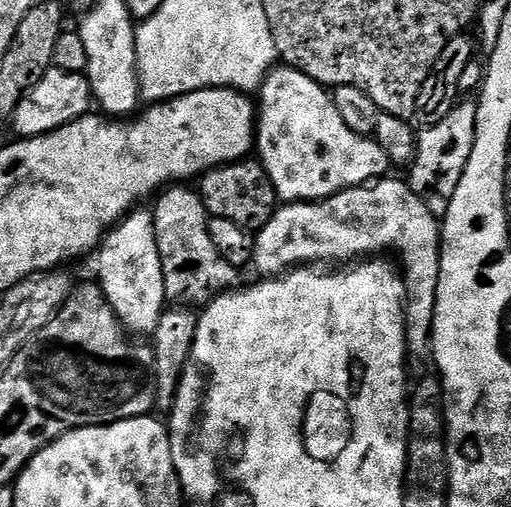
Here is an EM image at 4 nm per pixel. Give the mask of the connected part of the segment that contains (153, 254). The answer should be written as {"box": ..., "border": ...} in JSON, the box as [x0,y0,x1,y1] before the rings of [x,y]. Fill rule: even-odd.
{"box":[98,210,166,338],"border":[[[133,210],[129,212],[104,237],[98,249],[98,257],[100,256],[100,277],[98,277],[98,283],[100,289],[106,294],[106,298],[114,310],[114,314],[118,317],[121,324],[124,325],[125,329],[137,337],[144,338],[151,334],[158,326],[158,322],[166,310],[166,297],[164,295],[162,258],[158,254],[158,238],[154,230],[154,218],[151,211],[140,211]]]}

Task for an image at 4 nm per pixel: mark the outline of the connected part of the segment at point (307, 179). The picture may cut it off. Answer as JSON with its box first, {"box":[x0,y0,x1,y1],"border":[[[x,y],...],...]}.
{"box":[254,66,389,204],"border":[[[287,66],[273,68],[258,89],[259,96],[254,152],[274,186],[277,201],[307,204],[313,200],[325,200],[342,190],[361,188],[364,184],[371,184],[389,175],[386,150],[382,150],[372,136],[354,134],[354,130],[346,126],[342,114],[338,114],[333,93],[325,85],[311,80],[304,72]]]}

